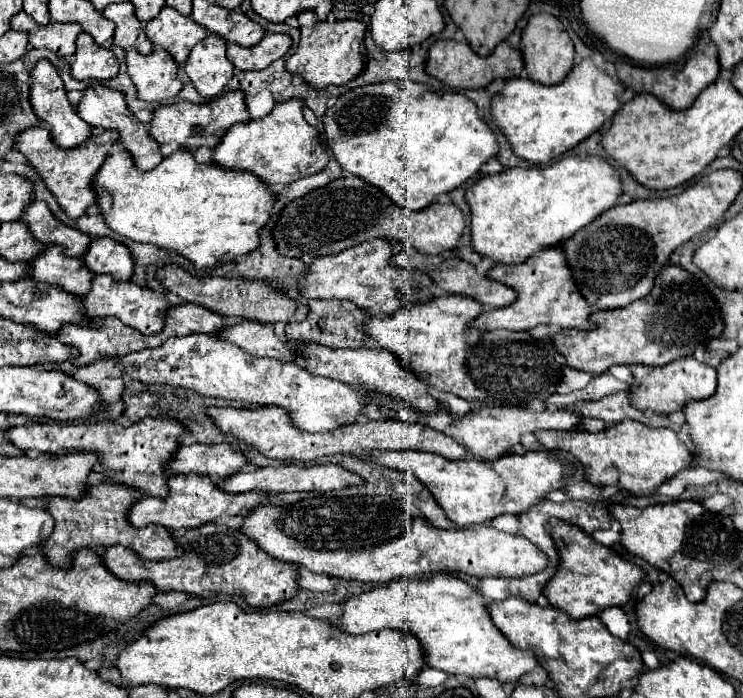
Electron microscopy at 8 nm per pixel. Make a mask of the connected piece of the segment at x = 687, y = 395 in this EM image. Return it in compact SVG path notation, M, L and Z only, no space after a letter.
M693 356L669 362L669 366L649 368L649 366L629 366L633 374L633 384L629 388L629 398L637 410L653 410L655 414L671 414L681 410L687 400L703 400L715 394L717 372L715 368L697 362Z

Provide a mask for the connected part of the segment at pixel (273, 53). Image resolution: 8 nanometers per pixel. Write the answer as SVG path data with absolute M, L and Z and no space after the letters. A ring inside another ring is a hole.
M267 34L259 44L245 48L237 44L227 46L227 58L237 70L263 70L271 62L279 60L291 48L291 38L287 34Z

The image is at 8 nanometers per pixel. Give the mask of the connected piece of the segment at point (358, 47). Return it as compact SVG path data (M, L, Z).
M301 12L297 16L301 28L301 42L297 52L285 60L285 68L291 74L299 74L311 88L325 88L325 86L341 86L355 76L361 74L365 62L365 22L359 20L339 20L339 22L317 22L313 12Z

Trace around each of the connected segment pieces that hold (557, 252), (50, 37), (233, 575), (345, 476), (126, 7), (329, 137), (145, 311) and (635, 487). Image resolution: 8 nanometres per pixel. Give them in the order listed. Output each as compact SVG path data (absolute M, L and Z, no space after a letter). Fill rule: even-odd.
M545 248L539 254L531 254L525 262L521 264L495 264L489 272L487 278L493 278L495 282L501 282L509 288L515 290L517 300L509 304L507 308L497 308L497 310L487 310L479 314L469 326L477 330L531 330L537 324L547 324L547 326L559 326L559 328L577 328L577 330L589 330L593 324L589 322L591 306L581 298L573 278L571 270L565 264L565 254L561 248Z
M25 12L11 18L11 28L29 32L29 44L33 48L47 48L59 56L75 54L75 38L81 32L81 26L73 22L49 22L47 26L39 26Z
M205 524L175 536L175 542L183 548L183 554L169 560L141 560L137 554L133 554L133 550L123 546L105 548L101 556L107 570L119 580L135 584L151 582L161 592L179 590L195 598L209 598L213 594L241 596L249 606L255 608L267 608L285 598L293 598L299 592L299 570L263 552L253 540L245 538L241 530L219 524Z
M315 464L315 466L277 466L277 468L255 468L249 472L237 472L233 478L223 478L217 482L225 492L329 492L339 490L351 484L361 484L361 478L353 472L347 472L335 464Z
M119 2L111 4L103 10L103 16L107 20L115 22L115 34L113 42L125 50L137 50L141 54L149 54L153 50L153 44L145 36L143 24L135 16L135 8L131 2Z
M389 80L353 88L327 108L325 142L345 172L383 190L407 210L423 210L435 196L465 184L497 154L497 140L463 94L437 94L425 84Z
M99 274L93 276L91 282L91 290L85 296L79 296L85 314L89 314L89 318L101 318L101 316L117 316L121 322L127 322L129 326L141 330L141 332L155 332L159 330L159 326L163 324L165 312L171 308L165 302L165 294L153 292L149 288L141 288L133 282L115 282L111 280L107 274Z
M625 420L625 422L619 422L619 424L613 424L613 426L607 426L605 430L597 432L597 434L591 434L591 432L579 432L579 430L569 430L569 434L565 432L541 432L541 434L535 434L537 436L537 442L549 450L561 450L561 452L571 452L581 464L583 464L583 470L585 470L585 480L595 484L595 486L605 486L605 484L615 484L619 490L627 490L629 494L635 494L635 496L649 496L653 494L661 484L663 480L669 480L671 476L675 476L679 470L683 468L691 468L691 460L693 460L693 454L691 454L691 448L681 444L677 440L677 434L671 432L671 430L665 430L665 428L649 428L641 422L635 422L635 420Z

